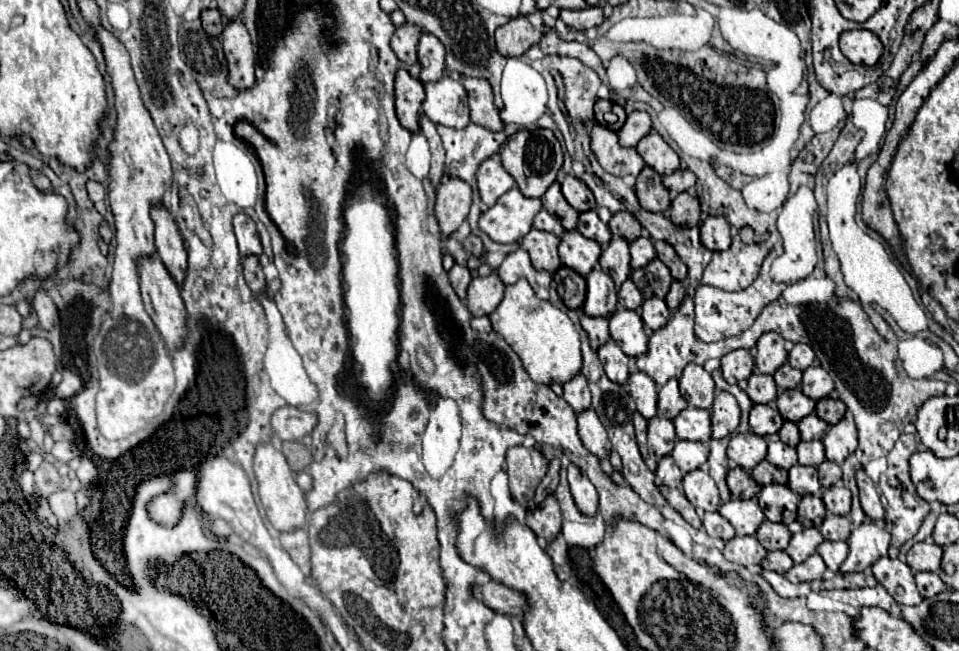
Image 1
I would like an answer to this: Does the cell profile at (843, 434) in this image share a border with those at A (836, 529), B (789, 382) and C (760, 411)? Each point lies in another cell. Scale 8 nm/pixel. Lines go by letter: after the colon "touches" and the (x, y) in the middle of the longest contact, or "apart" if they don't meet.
A: apart
B: apart
C: apart

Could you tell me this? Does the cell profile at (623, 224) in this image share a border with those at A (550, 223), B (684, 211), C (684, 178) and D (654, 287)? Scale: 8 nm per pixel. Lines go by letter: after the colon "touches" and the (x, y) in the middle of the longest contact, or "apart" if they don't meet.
A: apart
B: apart
C: apart
D: apart

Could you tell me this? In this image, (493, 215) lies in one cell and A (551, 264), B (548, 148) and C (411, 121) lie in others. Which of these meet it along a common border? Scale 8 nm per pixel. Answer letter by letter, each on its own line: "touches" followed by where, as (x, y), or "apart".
A: touches (525, 234)
B: touches (526, 195)
C: apart

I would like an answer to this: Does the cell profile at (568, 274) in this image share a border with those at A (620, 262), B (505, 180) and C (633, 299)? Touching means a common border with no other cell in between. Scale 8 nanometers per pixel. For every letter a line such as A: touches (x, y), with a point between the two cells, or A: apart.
A: apart
B: apart
C: apart

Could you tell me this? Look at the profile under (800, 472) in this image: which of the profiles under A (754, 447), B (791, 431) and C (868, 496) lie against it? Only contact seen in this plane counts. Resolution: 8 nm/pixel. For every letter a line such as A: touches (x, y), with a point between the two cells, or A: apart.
A: apart
B: apart
C: apart

